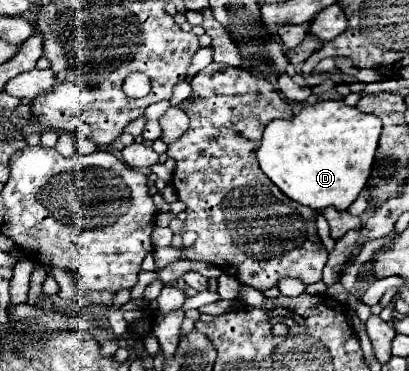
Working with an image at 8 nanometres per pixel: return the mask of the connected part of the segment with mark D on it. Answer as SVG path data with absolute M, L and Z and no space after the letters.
M320 101L288 121L268 123L256 157L264 175L292 201L316 211L330 205L346 211L372 173L380 131L380 117L360 113L344 101Z

